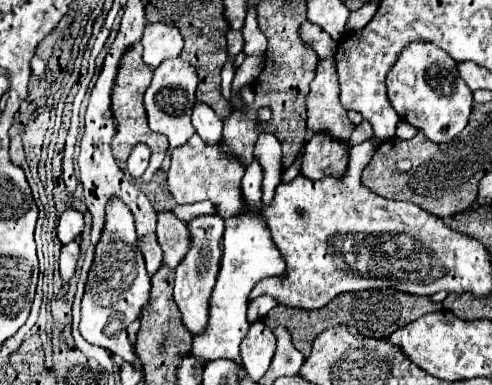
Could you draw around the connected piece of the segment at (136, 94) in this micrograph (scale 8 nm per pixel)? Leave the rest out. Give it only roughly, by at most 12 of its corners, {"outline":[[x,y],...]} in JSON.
{"outline":[[136,42],[122,56],[112,88],[118,122],[112,154],[128,160],[140,142],[168,150],[146,122],[152,70]]}

